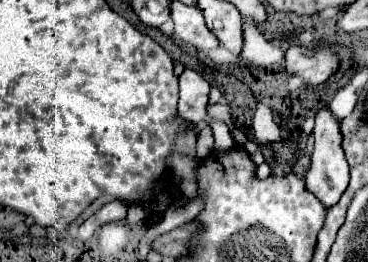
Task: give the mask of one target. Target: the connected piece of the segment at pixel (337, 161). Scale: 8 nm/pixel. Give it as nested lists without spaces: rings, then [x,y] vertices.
[[[323,105],[323,107],[317,111],[313,137],[315,137],[315,147],[313,147],[313,153],[311,153],[311,167],[309,167],[309,173],[307,173],[307,177],[305,177],[305,183],[307,183],[307,189],[309,189],[323,205],[331,207],[331,205],[335,205],[335,203],[339,201],[339,197],[341,197],[343,191],[347,189],[347,183],[349,183],[349,165],[347,165],[345,155],[343,155],[343,149],[341,149],[341,141],[343,141],[341,121],[333,117],[329,105]]]

